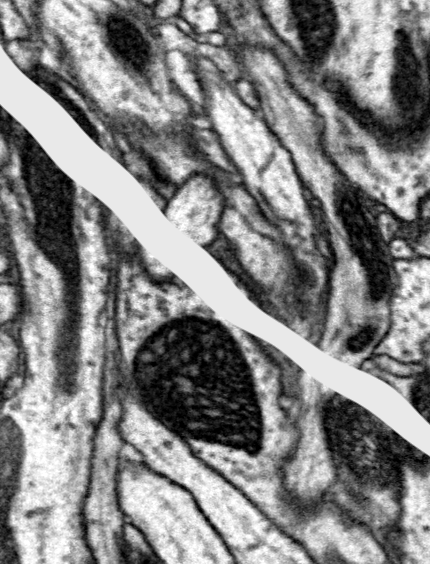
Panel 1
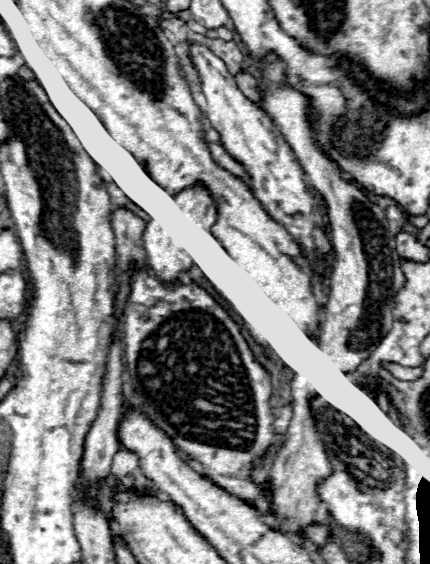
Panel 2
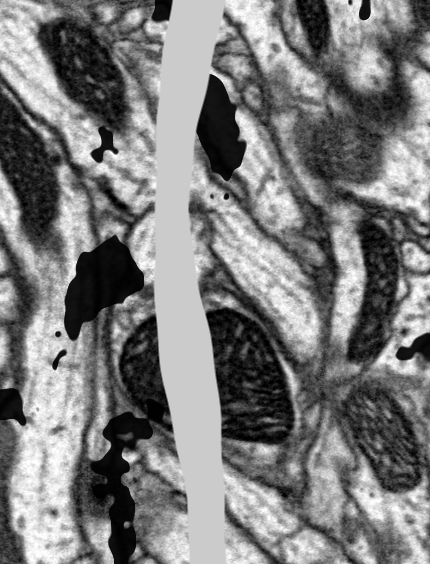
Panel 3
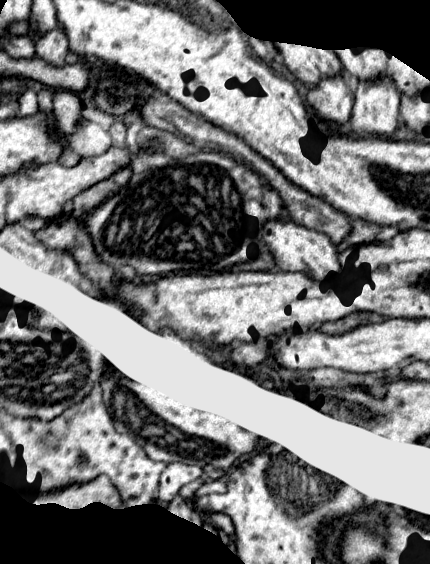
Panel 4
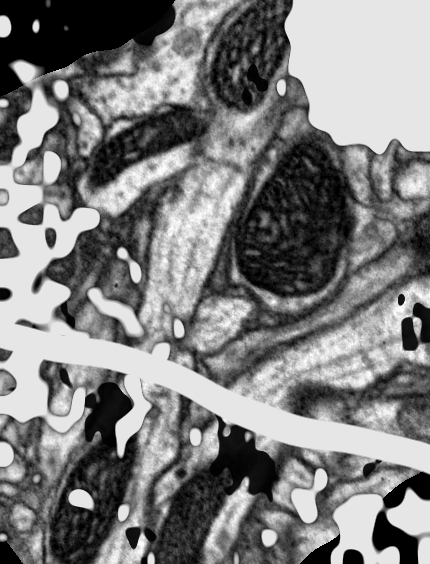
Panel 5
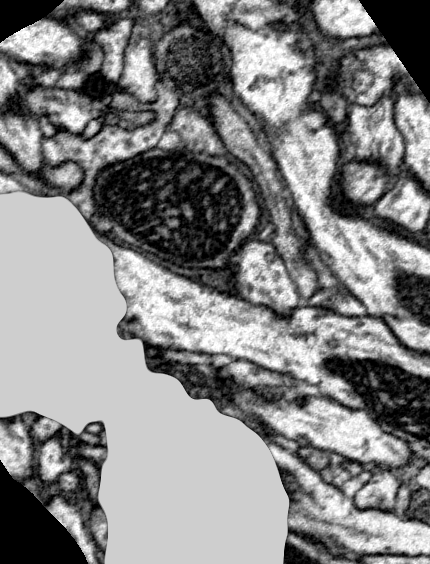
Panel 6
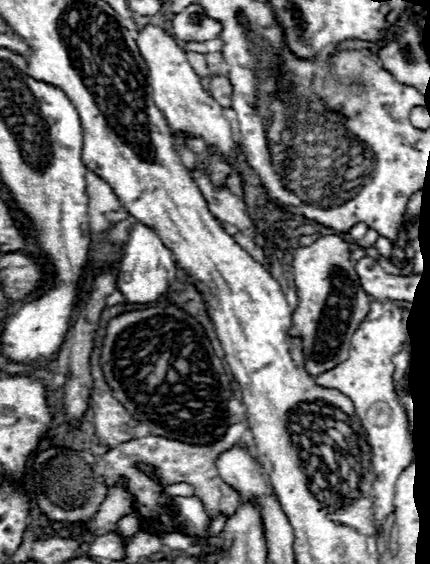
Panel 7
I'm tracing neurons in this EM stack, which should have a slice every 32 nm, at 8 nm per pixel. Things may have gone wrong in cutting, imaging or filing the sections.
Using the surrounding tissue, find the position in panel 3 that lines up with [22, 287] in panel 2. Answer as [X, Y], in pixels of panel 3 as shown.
[13, 294]

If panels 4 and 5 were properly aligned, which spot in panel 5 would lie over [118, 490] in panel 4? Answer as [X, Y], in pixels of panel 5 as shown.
[107, 76]

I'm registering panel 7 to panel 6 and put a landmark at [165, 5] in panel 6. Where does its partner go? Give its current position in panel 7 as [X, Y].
[52, 538]

